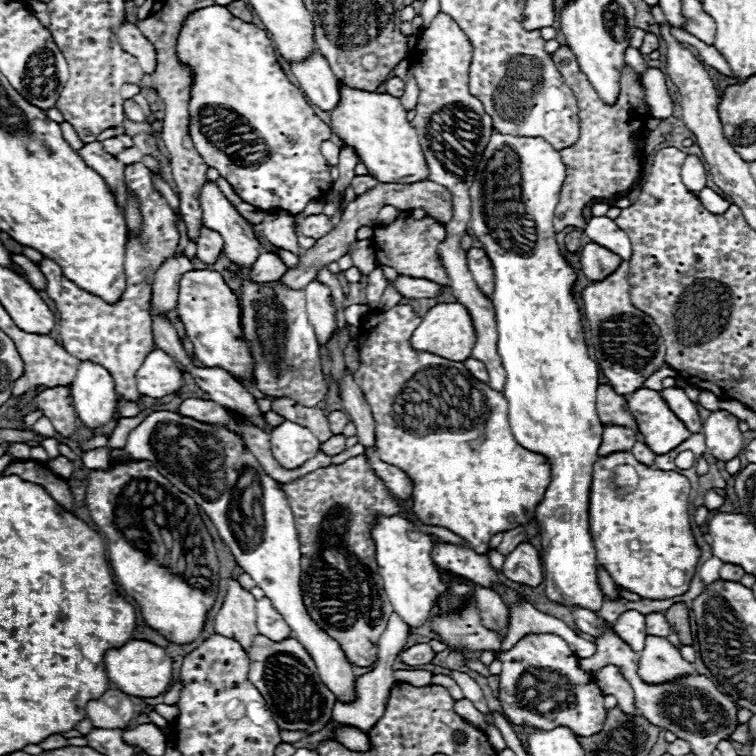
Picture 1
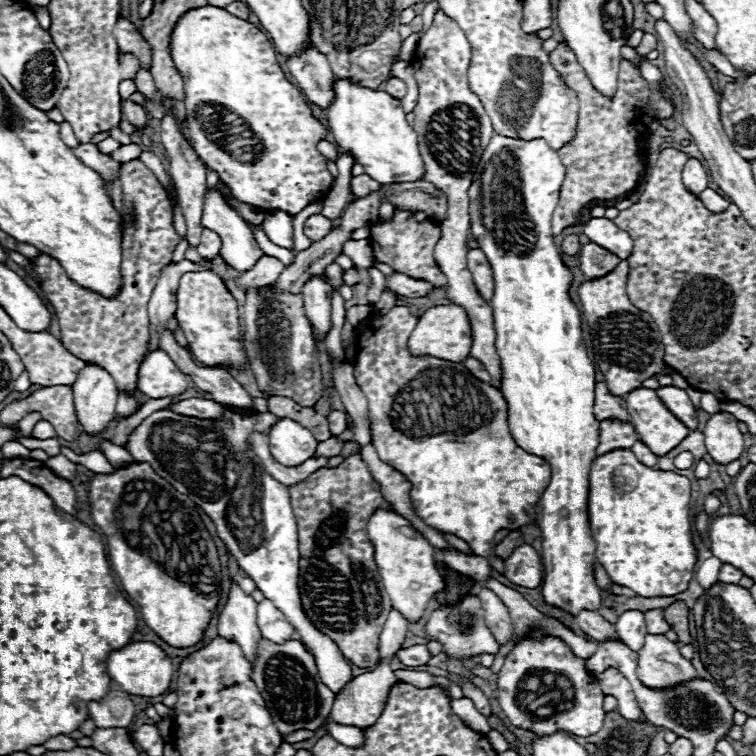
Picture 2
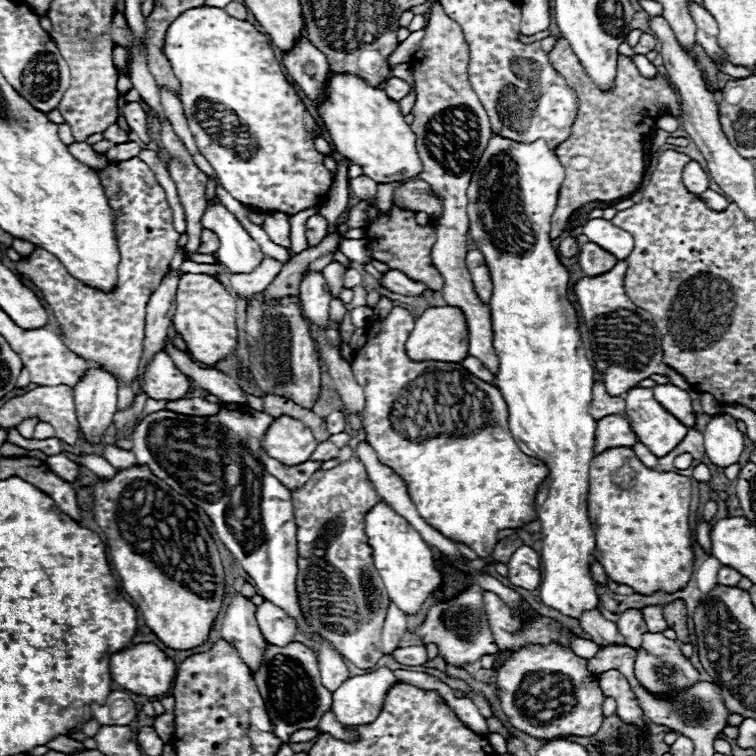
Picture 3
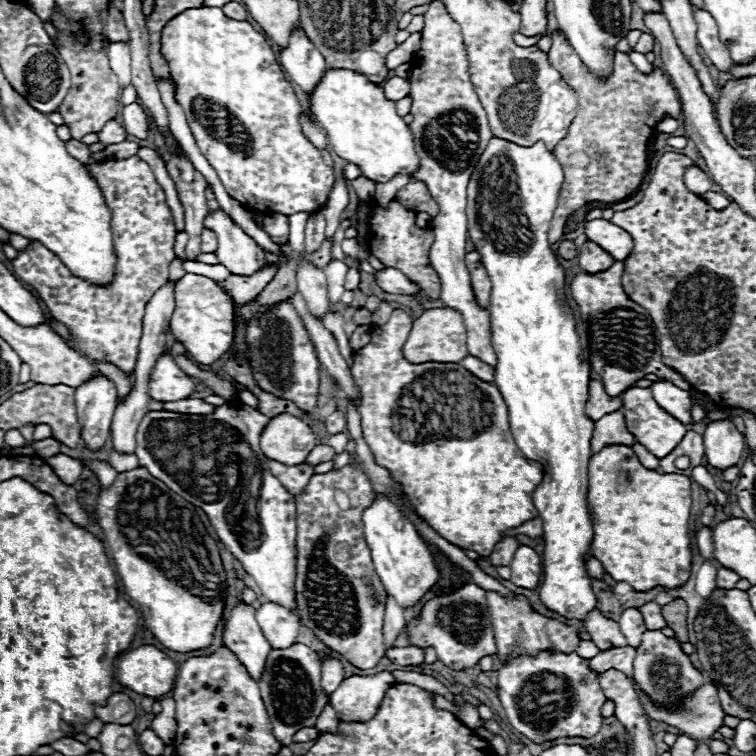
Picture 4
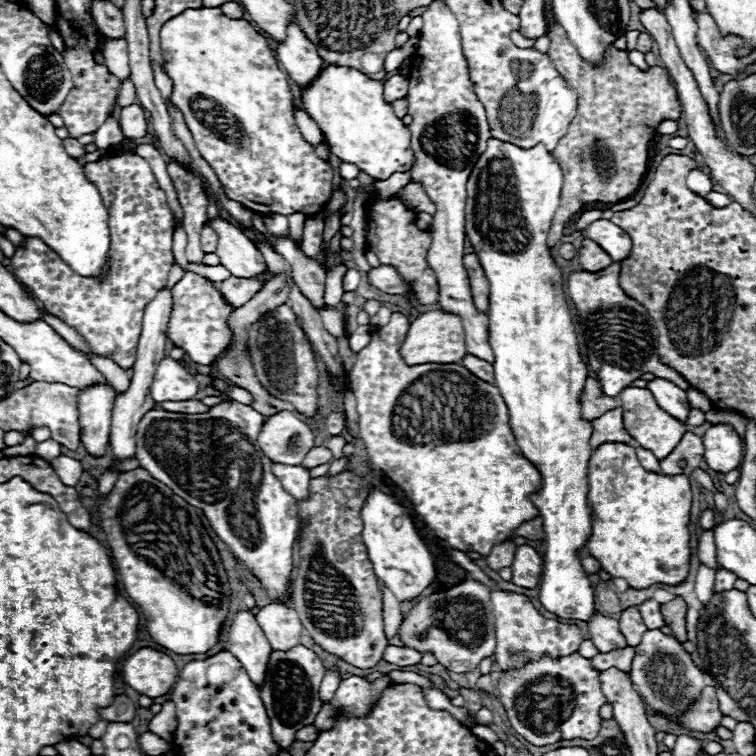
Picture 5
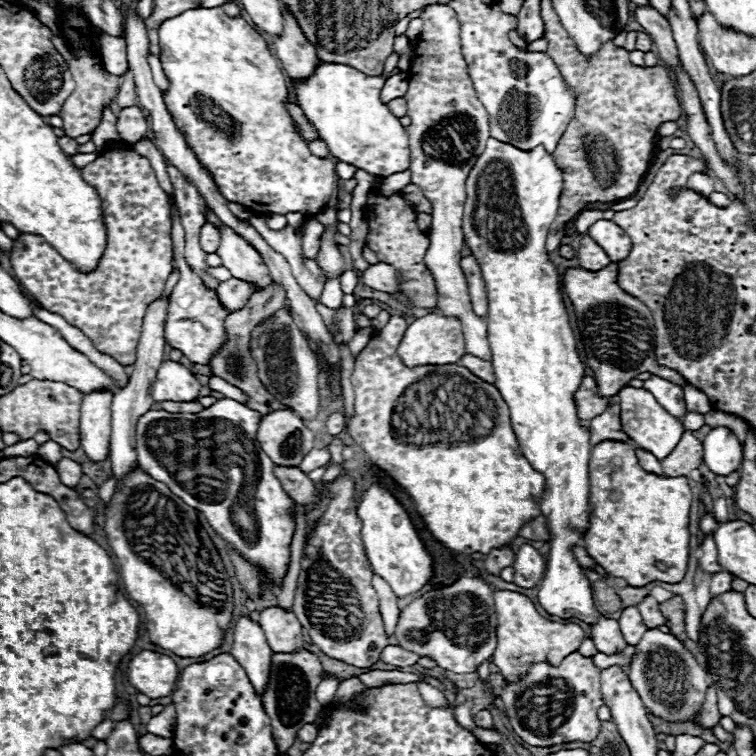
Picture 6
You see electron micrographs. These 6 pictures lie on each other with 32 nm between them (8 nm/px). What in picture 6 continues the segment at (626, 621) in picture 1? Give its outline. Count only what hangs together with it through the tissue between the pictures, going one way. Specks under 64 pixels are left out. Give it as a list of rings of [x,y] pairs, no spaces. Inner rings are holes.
[[[630,606],[630,608],[626,608],[622,612],[622,616],[618,618],[618,624],[620,624],[620,630],[622,630],[624,640],[628,644],[632,644],[632,646],[636,646],[640,642],[642,634],[648,630],[644,626],[644,622],[642,622],[642,616],[640,616],[638,608],[634,608],[634,606]]]

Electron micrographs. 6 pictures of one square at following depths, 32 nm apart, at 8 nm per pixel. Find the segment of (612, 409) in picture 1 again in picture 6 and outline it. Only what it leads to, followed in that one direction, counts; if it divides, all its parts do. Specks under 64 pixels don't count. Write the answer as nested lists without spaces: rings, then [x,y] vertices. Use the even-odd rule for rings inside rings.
[[[584,376],[580,388],[574,392],[574,402],[576,402],[576,414],[580,416],[580,420],[592,420],[594,416],[606,410],[612,398],[600,398],[596,394],[596,380],[592,376]]]

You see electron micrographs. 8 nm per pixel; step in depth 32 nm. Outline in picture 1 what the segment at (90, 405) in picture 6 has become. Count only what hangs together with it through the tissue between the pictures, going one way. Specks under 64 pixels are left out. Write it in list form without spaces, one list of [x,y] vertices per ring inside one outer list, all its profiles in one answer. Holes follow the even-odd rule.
[[[84,360],[70,384],[74,410],[80,422],[90,428],[102,428],[114,418],[116,388],[110,372],[90,360]]]

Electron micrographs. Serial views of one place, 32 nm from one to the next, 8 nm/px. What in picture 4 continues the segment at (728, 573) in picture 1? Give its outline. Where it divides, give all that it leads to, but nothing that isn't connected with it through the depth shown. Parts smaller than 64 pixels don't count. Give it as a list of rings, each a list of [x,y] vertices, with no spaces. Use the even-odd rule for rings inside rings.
[[[718,568],[716,576],[716,588],[734,588],[734,584],[740,580],[740,576],[728,568]]]

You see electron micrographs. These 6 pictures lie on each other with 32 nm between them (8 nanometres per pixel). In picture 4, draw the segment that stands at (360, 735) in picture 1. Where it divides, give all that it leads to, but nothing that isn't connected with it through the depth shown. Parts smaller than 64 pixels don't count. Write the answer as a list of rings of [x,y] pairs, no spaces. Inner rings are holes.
[[[328,704],[324,710],[320,712],[320,716],[318,716],[318,720],[316,720],[316,728],[318,728],[320,732],[334,732],[336,726],[338,726],[336,711]]]

